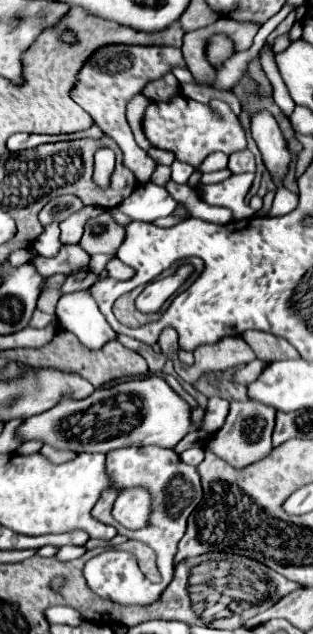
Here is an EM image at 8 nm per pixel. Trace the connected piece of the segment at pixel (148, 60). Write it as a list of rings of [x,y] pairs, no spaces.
[[[110,45],[102,47],[102,51],[96,51],[94,57],[88,59],[88,63],[82,67],[78,75],[78,87],[74,87],[74,101],[94,119],[94,123],[110,135],[118,147],[124,153],[124,163],[130,167],[138,179],[138,183],[148,183],[150,175],[156,167],[152,157],[142,151],[128,127],[126,121],[126,105],[128,101],[142,91],[142,87],[154,79],[160,79],[162,75],[170,73],[174,67],[186,69],[186,61],[182,57],[180,49],[174,47],[126,47],[126,45]]]

